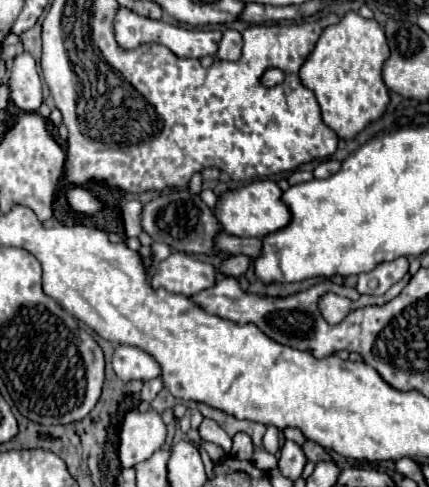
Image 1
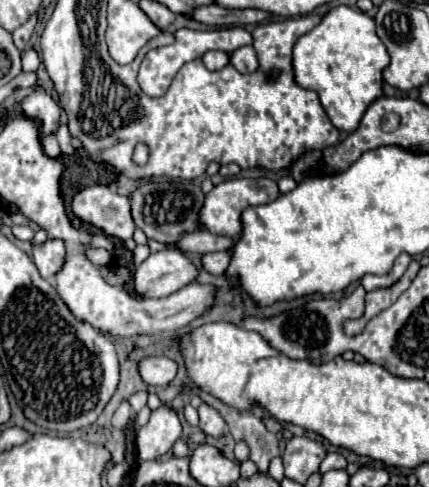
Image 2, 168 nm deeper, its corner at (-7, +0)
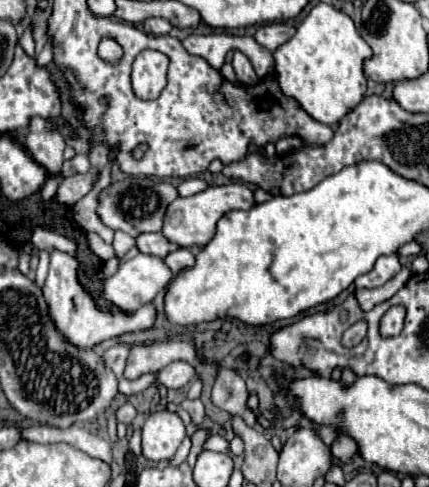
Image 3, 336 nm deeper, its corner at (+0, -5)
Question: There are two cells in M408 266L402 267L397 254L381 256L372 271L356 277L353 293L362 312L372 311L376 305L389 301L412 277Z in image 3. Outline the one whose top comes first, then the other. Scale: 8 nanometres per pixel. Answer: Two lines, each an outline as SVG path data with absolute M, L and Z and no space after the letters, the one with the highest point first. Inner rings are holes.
M397 254L381 256L375 262L372 271L356 277L356 289L374 289L381 287L381 285L384 285L389 279L393 278L396 273L399 273L401 268L402 266L399 263Z
M403 266L399 273L396 273L393 278L389 279L381 287L374 289L356 289L353 294L358 299L362 312L372 311L376 305L385 303L385 301L389 301L389 299L394 297L406 285L408 279L412 277L411 272L408 266Z

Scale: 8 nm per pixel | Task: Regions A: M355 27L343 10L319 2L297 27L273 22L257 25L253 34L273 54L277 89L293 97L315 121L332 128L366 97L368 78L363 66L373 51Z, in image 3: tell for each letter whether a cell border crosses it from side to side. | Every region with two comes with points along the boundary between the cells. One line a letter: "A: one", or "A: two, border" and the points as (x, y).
A: two, border (296, 27), (294, 33), (272, 53)

